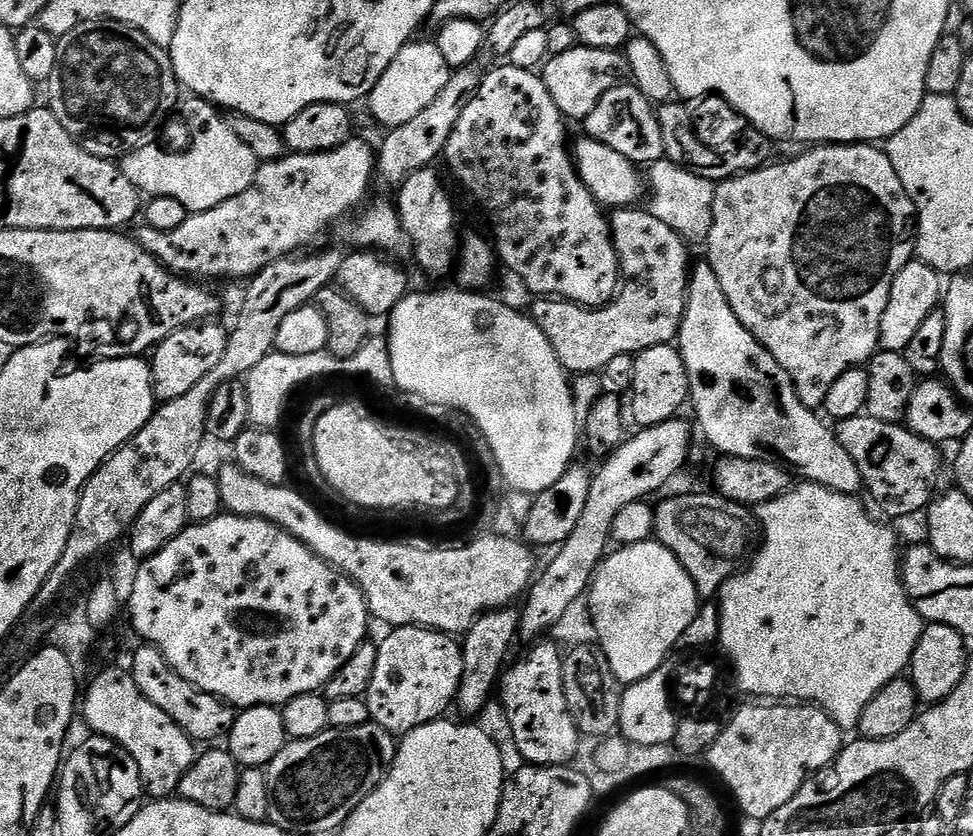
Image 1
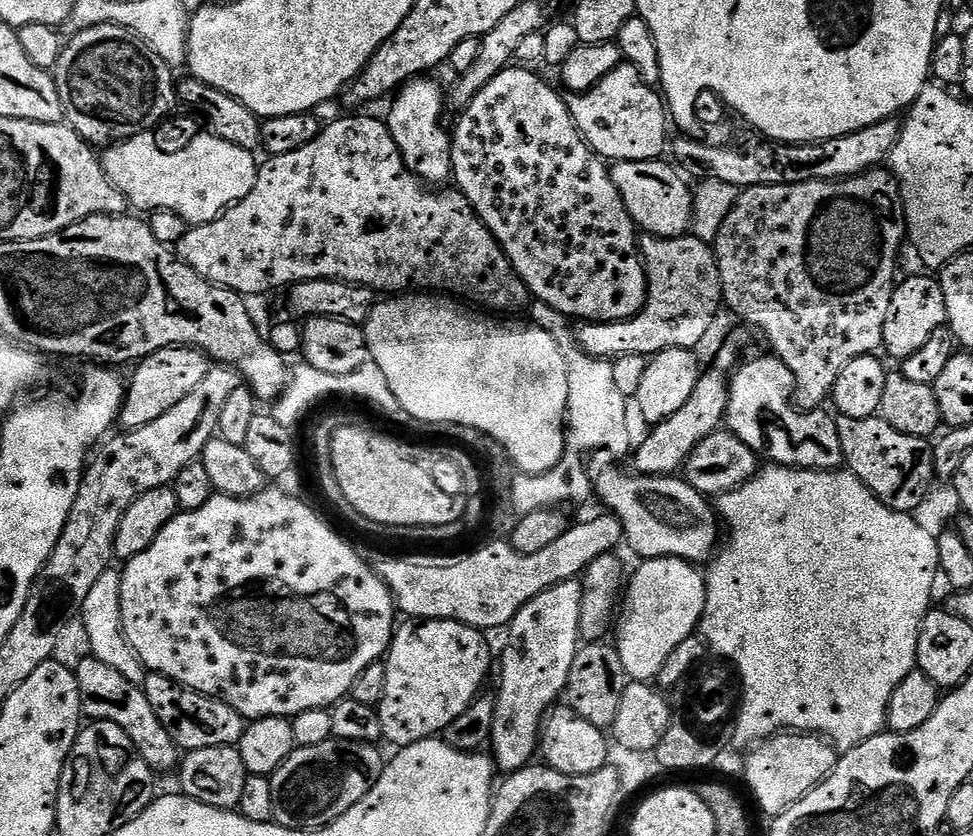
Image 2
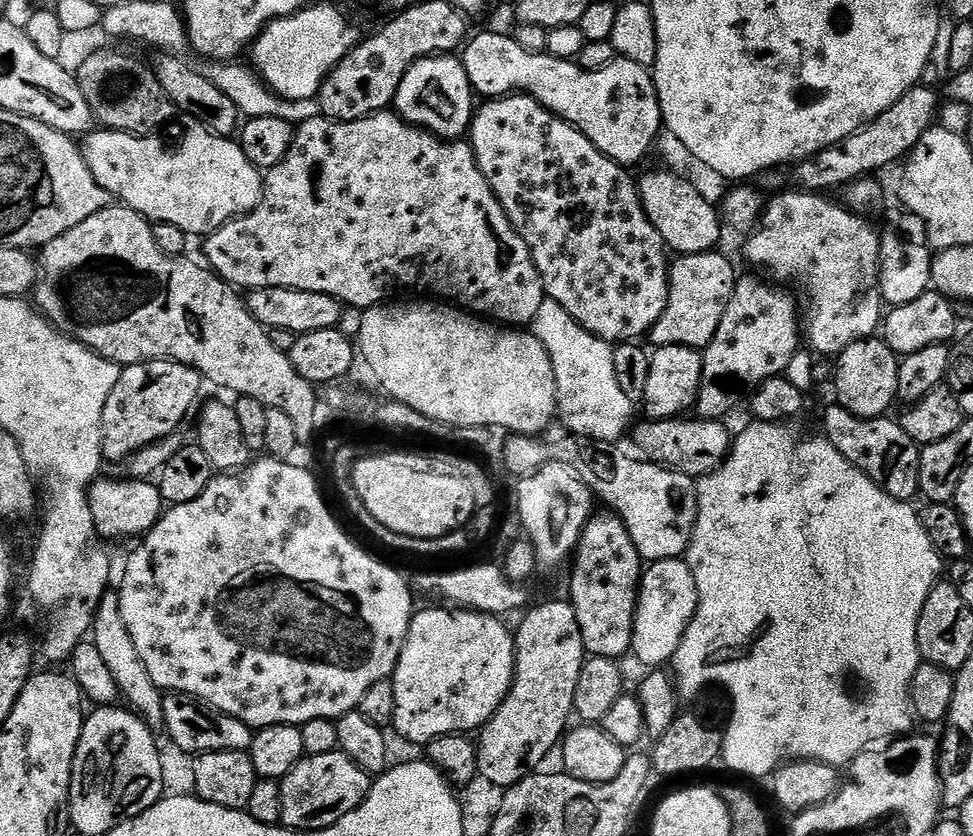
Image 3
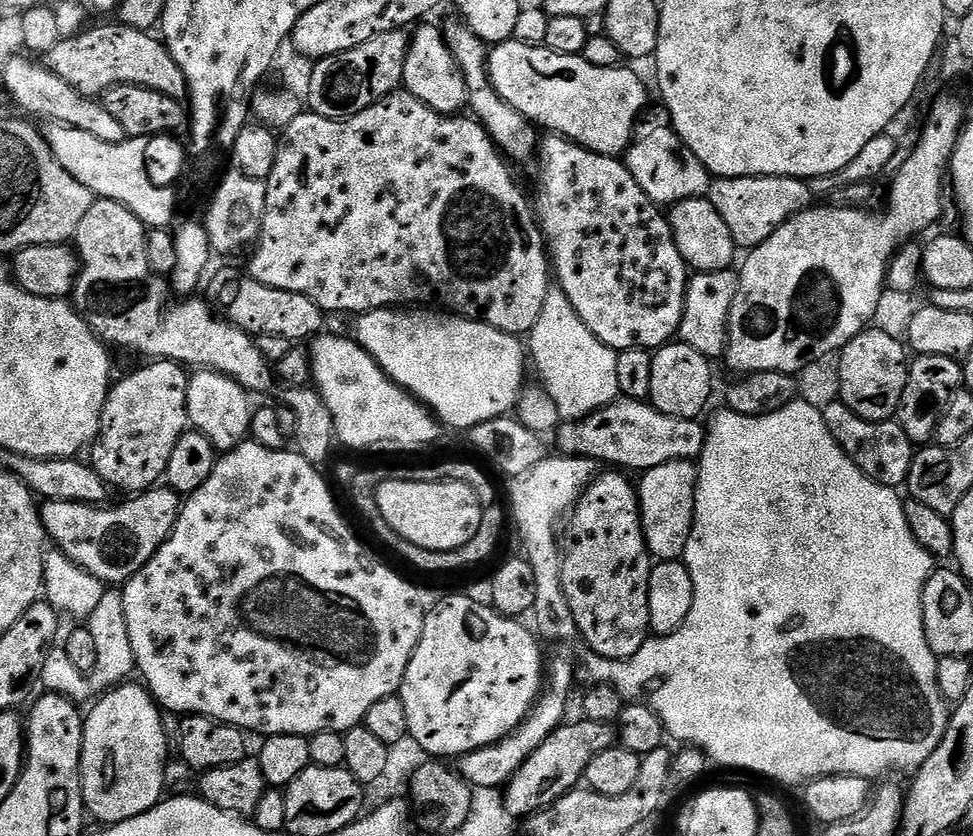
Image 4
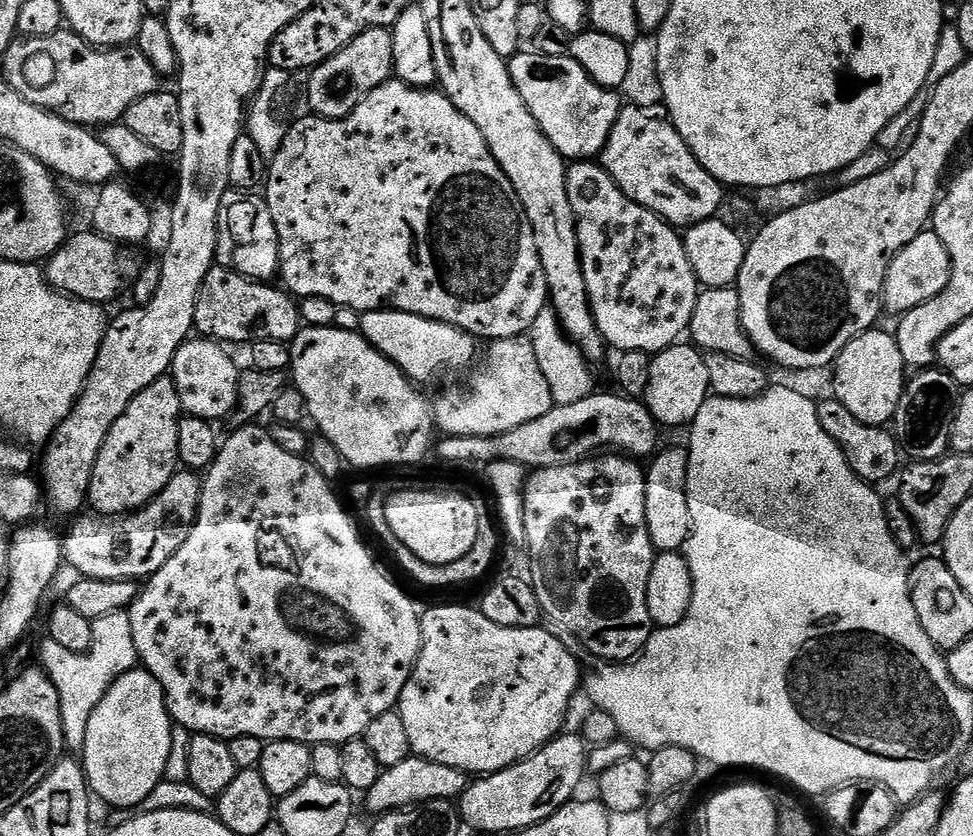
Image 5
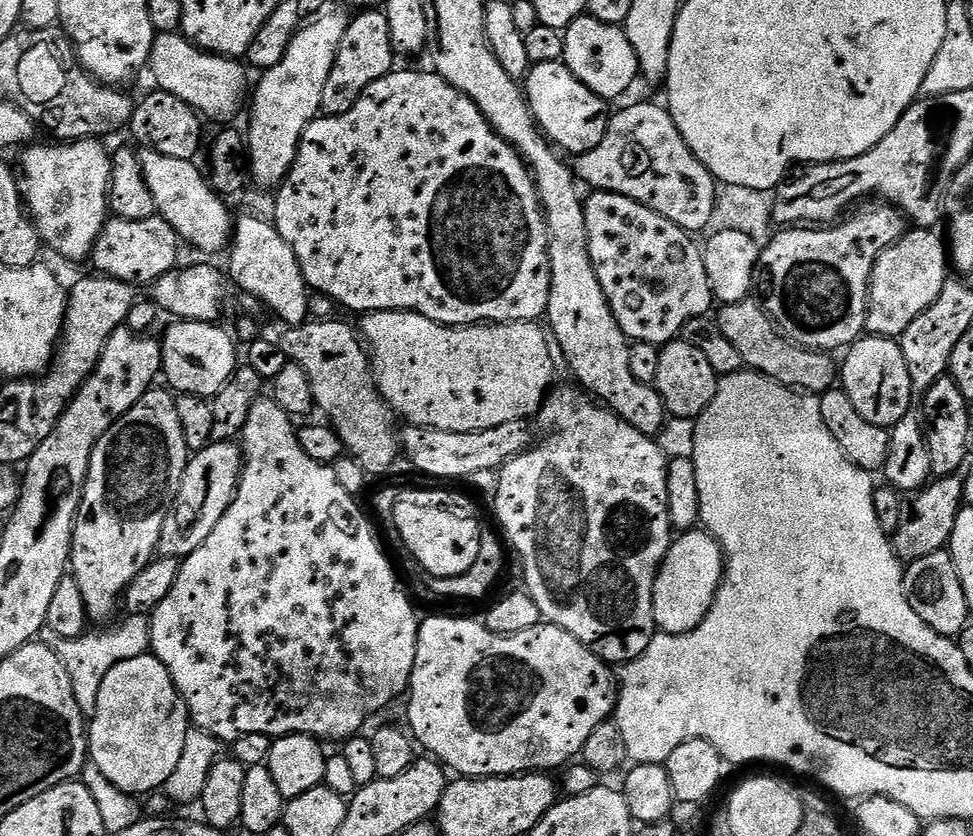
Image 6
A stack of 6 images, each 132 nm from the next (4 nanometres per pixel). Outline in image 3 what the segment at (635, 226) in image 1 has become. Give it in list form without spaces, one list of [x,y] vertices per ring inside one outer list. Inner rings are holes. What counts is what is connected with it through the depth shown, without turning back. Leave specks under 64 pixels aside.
[[[720,250],[689,256],[677,255],[671,261],[668,270],[666,310],[662,310],[662,318],[654,322],[650,333],[653,345],[656,348],[666,346],[686,346],[697,350],[707,348],[722,322],[722,314],[726,314],[726,306],[730,306],[737,279],[738,271],[736,272],[735,266],[720,253]]]

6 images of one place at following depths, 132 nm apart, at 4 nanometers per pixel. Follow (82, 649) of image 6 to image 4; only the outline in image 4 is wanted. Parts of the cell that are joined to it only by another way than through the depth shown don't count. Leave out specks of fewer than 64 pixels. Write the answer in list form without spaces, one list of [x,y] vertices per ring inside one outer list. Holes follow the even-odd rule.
[[[114,588],[105,591],[102,601],[94,610],[94,614],[89,617],[89,621],[93,629],[104,628],[99,661],[95,664],[94,670],[89,673],[78,670],[63,647],[56,646],[49,649],[48,656],[44,659],[43,674],[40,679],[41,685],[44,684],[49,693],[64,696],[76,704],[93,701],[96,697],[127,681],[131,677],[129,675],[133,675],[135,671],[133,647],[130,646],[129,631],[126,630],[123,593]]]

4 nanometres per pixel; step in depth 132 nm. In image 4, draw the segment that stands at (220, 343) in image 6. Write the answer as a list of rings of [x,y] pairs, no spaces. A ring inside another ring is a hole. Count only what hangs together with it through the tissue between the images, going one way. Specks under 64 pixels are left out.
[[[208,369],[195,371],[187,386],[187,414],[189,425],[210,438],[219,453],[229,452],[247,439],[251,431],[252,405],[247,389],[229,376]]]

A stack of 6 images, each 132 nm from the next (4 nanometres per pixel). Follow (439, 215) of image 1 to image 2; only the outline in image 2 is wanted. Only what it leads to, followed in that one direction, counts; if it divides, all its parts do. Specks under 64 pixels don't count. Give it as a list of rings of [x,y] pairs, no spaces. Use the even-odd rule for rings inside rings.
[[[428,79],[409,80],[395,93],[386,123],[410,171],[429,186],[444,186],[452,180],[452,132],[444,129],[445,89]]]

